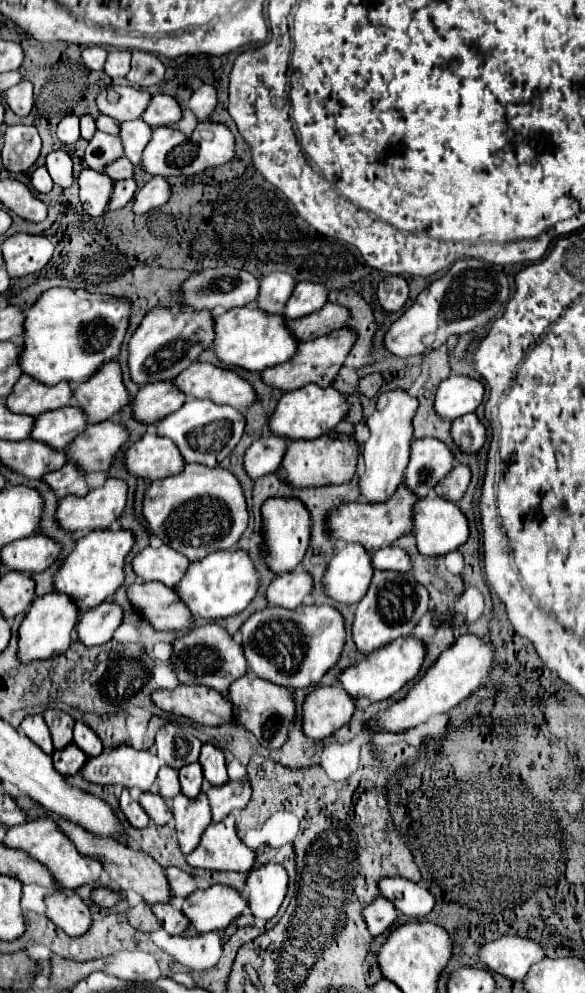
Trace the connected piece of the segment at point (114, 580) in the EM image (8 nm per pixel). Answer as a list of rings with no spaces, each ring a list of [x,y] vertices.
[[[89,531],[83,535],[75,549],[67,555],[67,559],[59,565],[59,569],[53,575],[53,589],[57,593],[69,595],[79,611],[89,611],[91,607],[103,603],[107,597],[111,597],[123,583],[123,565],[125,557],[133,547],[133,535],[131,531]]]

